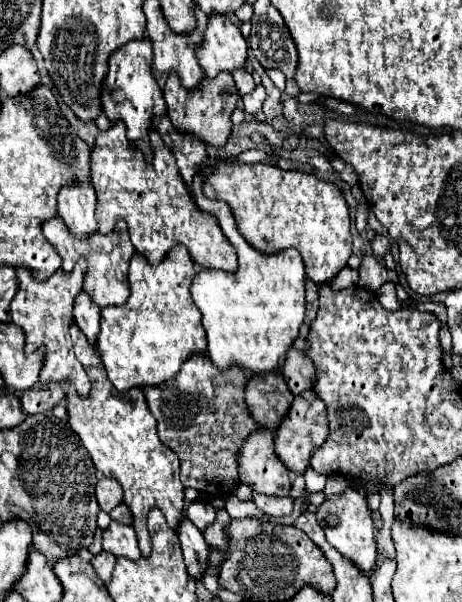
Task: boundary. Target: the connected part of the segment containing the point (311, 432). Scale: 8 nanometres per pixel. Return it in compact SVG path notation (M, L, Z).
M305 390L299 396L295 396L295 400L291 404L291 410L279 422L279 426L275 428L275 452L289 470L293 470L297 474L303 474L305 468L309 466L311 452L315 448L319 448L319 444L325 442L327 432L329 432L327 410L325 410L323 400L319 400L313 390Z

